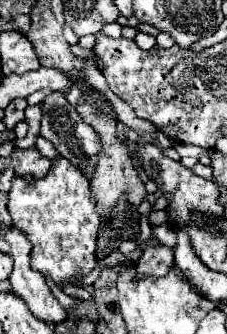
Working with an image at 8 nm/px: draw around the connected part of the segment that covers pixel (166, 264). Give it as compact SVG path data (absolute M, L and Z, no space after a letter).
M158 245L148 247L142 257L136 261L136 275L138 277L162 277L170 271L174 263L174 251L170 247Z

